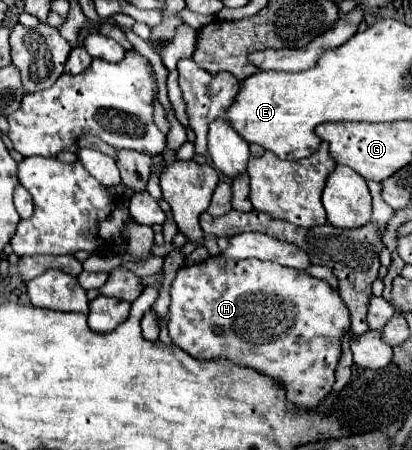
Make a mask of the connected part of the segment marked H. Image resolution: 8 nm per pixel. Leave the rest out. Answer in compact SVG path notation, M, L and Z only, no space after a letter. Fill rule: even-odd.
M209 257L191 267L181 267L171 283L169 305L169 337L177 347L199 361L227 359L233 365L249 367L265 377L275 379L297 411L313 411L331 393L335 367L341 357L341 335L349 329L349 311L339 293L325 281L275 263L243 259L227 261Z

